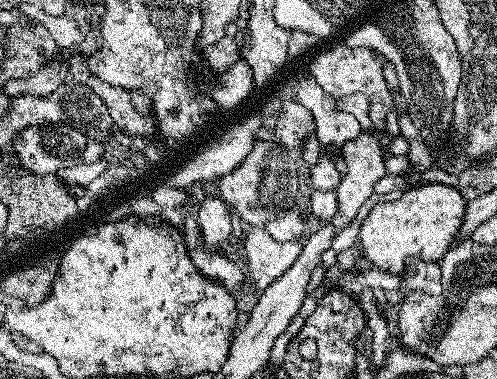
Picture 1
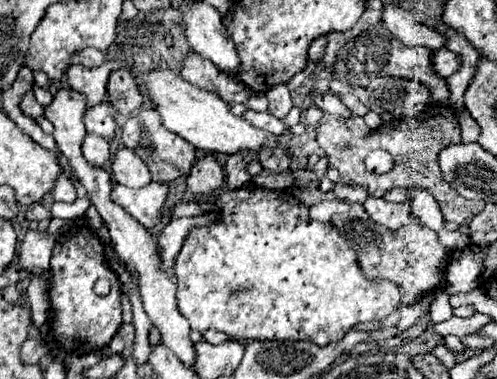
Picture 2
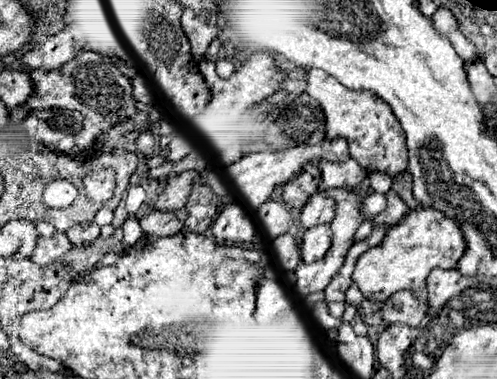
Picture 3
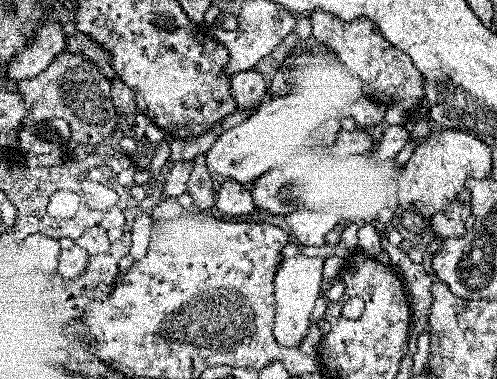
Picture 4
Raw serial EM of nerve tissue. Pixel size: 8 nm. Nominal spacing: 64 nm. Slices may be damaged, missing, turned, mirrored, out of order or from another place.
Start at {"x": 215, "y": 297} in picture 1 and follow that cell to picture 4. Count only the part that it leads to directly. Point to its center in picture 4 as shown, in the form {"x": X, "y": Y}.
{"x": 204, "y": 295}

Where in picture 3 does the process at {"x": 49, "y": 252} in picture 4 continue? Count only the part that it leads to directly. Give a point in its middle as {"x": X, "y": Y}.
{"x": 11, "y": 238}

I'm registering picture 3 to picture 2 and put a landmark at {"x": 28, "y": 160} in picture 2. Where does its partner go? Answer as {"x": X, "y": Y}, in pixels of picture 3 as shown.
{"x": 381, "y": 263}

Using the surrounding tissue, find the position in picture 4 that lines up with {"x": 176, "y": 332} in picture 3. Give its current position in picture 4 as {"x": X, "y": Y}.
{"x": 202, "y": 319}

